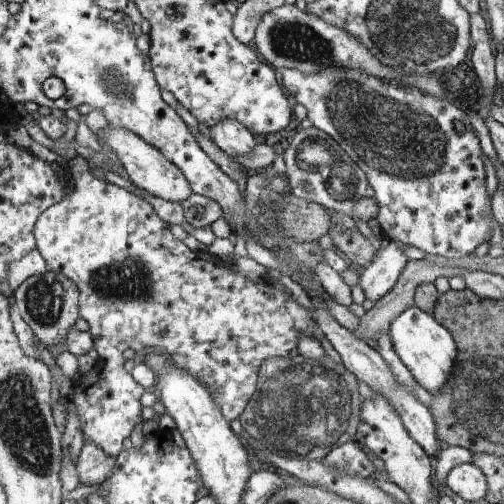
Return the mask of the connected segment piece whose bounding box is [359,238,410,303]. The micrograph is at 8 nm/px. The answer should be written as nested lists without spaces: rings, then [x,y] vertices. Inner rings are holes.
[[[384,238],[377,249],[370,265],[359,270],[359,285],[366,299],[375,303],[392,290],[400,272],[410,261],[399,242]]]

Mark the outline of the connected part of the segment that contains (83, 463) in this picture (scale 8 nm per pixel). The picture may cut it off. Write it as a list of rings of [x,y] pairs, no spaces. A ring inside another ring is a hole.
[[[86,440],[75,462],[79,479],[84,486],[100,485],[112,476],[115,461],[114,456],[108,456],[106,452],[102,452],[102,448]]]

